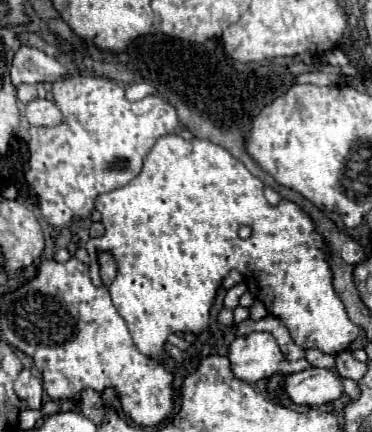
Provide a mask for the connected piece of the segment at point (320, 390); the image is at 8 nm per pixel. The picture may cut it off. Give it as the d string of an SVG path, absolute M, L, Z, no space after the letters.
M304 369L284 381L288 397L296 405L324 405L342 395L342 383L336 369Z

